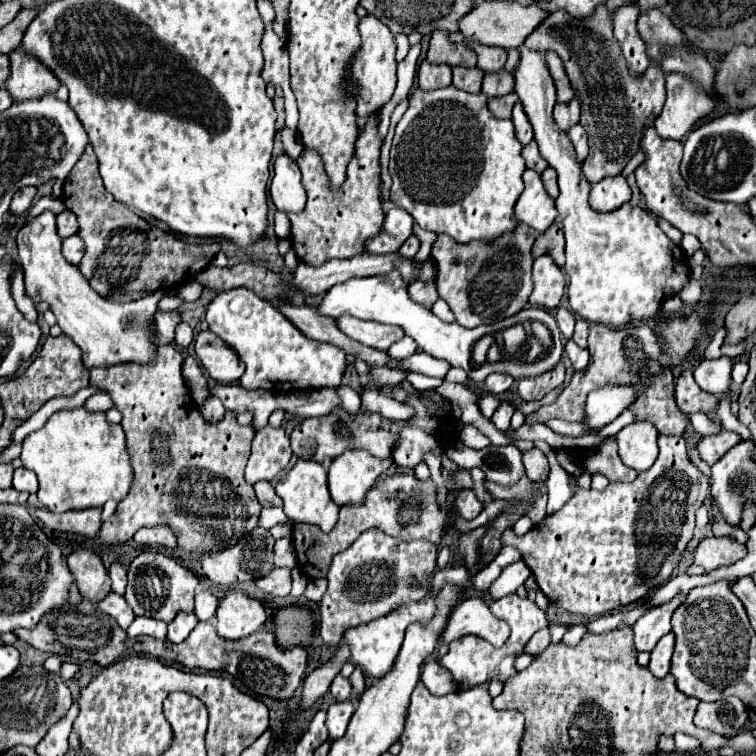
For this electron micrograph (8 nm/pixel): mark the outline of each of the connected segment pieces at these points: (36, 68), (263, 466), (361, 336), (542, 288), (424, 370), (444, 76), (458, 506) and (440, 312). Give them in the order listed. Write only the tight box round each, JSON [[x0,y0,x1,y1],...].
[[5,50,61,102],[245,426,291,484],[337,318,405,350],[529,256,565,310],[391,352,449,378],[417,62,451,90],[455,490,483,520],[433,298,455,322]]

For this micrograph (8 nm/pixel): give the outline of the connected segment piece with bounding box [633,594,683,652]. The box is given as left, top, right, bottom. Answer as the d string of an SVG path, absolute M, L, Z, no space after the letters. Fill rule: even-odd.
M677 594L671 602L647 610L635 624L635 646L639 652L643 650L653 650L655 644L661 640L661 636L671 632L671 616L681 604L683 594Z

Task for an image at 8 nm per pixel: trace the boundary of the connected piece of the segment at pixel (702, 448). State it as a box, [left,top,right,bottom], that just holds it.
[699,432,741,466]

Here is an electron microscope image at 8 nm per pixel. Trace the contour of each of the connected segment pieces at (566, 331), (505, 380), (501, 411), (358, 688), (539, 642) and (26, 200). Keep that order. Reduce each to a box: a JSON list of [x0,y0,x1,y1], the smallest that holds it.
[[555,308,575,338],[485,374,513,396],[491,400,513,430],[349,666,365,700],[525,628,551,654],[10,186,35,214]]

